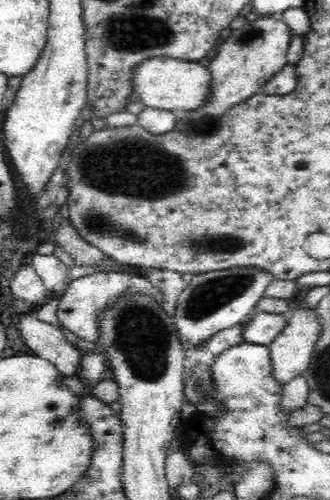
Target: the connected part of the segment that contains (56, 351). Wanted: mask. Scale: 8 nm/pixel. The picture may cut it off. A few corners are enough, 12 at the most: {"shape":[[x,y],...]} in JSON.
{"shape":[[16,317],[26,347],[77,376],[83,352],[65,330]]}

